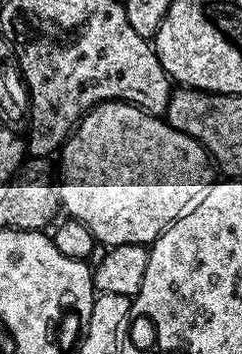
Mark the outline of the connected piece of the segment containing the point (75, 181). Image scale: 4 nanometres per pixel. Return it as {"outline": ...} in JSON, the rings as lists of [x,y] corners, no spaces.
{"outline":[[[113,101],[93,107],[72,130],[58,152],[58,194],[63,214],[86,224],[97,244],[105,248],[142,243],[151,245],[176,219],[198,209],[214,182],[213,164],[200,144],[174,129],[163,118],[150,115],[132,103]]]}

